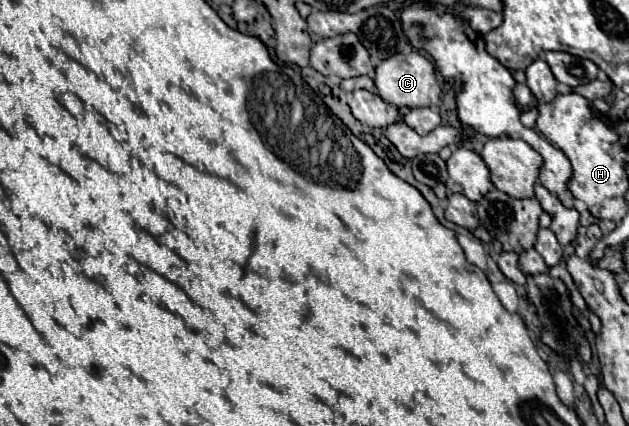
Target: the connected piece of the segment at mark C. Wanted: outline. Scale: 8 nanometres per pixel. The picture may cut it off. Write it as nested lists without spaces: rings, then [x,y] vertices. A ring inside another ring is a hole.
[[[417,51],[413,53],[395,53],[387,59],[383,59],[377,67],[375,67],[375,91],[377,95],[395,105],[395,107],[425,107],[425,105],[437,105],[437,99],[441,95],[441,87],[435,79],[435,69],[433,63],[419,55]]]

